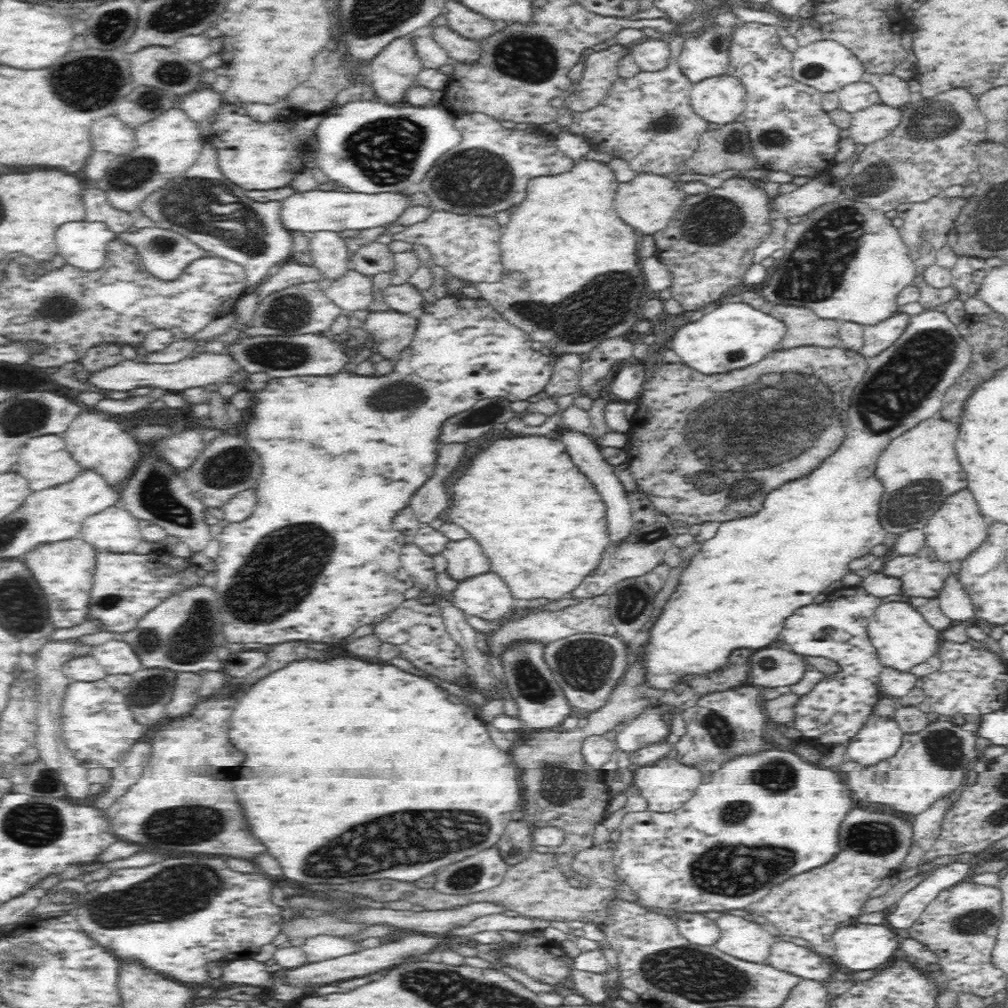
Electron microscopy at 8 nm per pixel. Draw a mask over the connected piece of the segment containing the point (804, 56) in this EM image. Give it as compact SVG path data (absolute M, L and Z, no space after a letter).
M826 40L810 44L810 46L800 47L798 52L793 53L791 65L794 80L815 88L821 93L838 91L843 86L864 79L863 64L856 60L852 52L848 52L848 48L844 48L836 42L826 42Z

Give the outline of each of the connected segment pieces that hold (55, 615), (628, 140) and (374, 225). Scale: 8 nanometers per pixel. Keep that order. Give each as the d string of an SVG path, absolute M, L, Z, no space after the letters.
M81 538L68 542L52 543L38 546L28 555L24 555L21 561L30 570L36 584L42 588L46 595L48 605L48 619L56 628L70 628L78 626L90 619L91 590L96 564L96 552Z
M676 60L658 72L640 71L633 77L618 78L611 86L607 97L596 108L574 114L568 133L586 137L592 150L606 152L614 158L622 158L634 172L652 172L652 174L675 174L680 162L686 162L698 150L700 139L710 132L708 123L700 118L691 105L692 87L680 71Z
M313 187L310 192L298 192L281 202L281 219L288 231L307 232L342 232L342 230L377 229L392 225L399 220L408 207L412 206L412 198L408 194L382 193L360 194L358 192L324 192Z

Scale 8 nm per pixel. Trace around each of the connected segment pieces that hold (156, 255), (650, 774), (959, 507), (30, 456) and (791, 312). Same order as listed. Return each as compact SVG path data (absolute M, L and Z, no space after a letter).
M147 227L138 229L136 232L124 231L116 235L118 239L122 239L138 250L136 252L137 258L146 266L146 272L156 276L160 282L170 283L186 270L188 264L206 256L203 248L194 244L187 236L182 236L182 234L170 232L168 229Z
M676 759L657 760L652 765L639 767L631 773L629 781L640 788L640 796L648 805L647 810L655 813L669 813L678 810L690 800L698 787L705 781L707 774L694 767L680 764Z
M970 491L960 492L958 498L947 498L926 522L923 534L925 546L930 548L933 556L940 563L949 563L952 560L964 560L972 554L988 538L987 528L989 523L982 520L980 509L976 506Z
M42 435L31 439L20 446L16 457L16 474L24 477L31 491L46 491L47 488L63 486L72 482L82 470L67 452L64 439L59 435Z
M772 306L766 312L784 322L786 332L781 344L786 350L796 346L840 347L837 320L820 320L810 308Z

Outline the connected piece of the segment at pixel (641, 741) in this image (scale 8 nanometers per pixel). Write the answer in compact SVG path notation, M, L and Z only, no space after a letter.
M643 711L637 717L626 722L626 728L616 734L615 748L628 752L645 746L662 742L671 733L667 717L658 714L648 714Z

